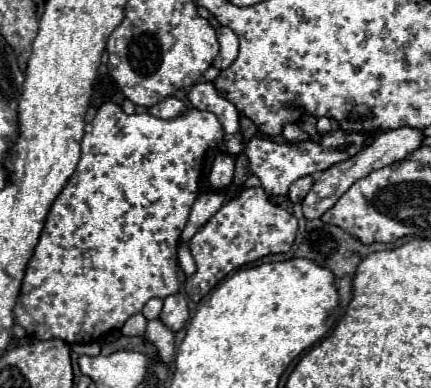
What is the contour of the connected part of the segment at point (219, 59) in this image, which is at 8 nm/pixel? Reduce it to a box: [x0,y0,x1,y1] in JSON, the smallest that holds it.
[213,27,239,69]

